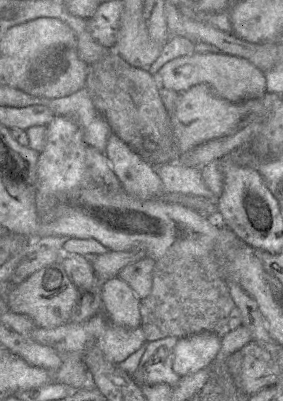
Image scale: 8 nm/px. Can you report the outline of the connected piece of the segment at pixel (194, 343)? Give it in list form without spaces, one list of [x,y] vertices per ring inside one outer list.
[[[210,332],[178,338],[171,352],[172,369],[182,377],[207,368],[215,360],[219,349],[219,337]]]

